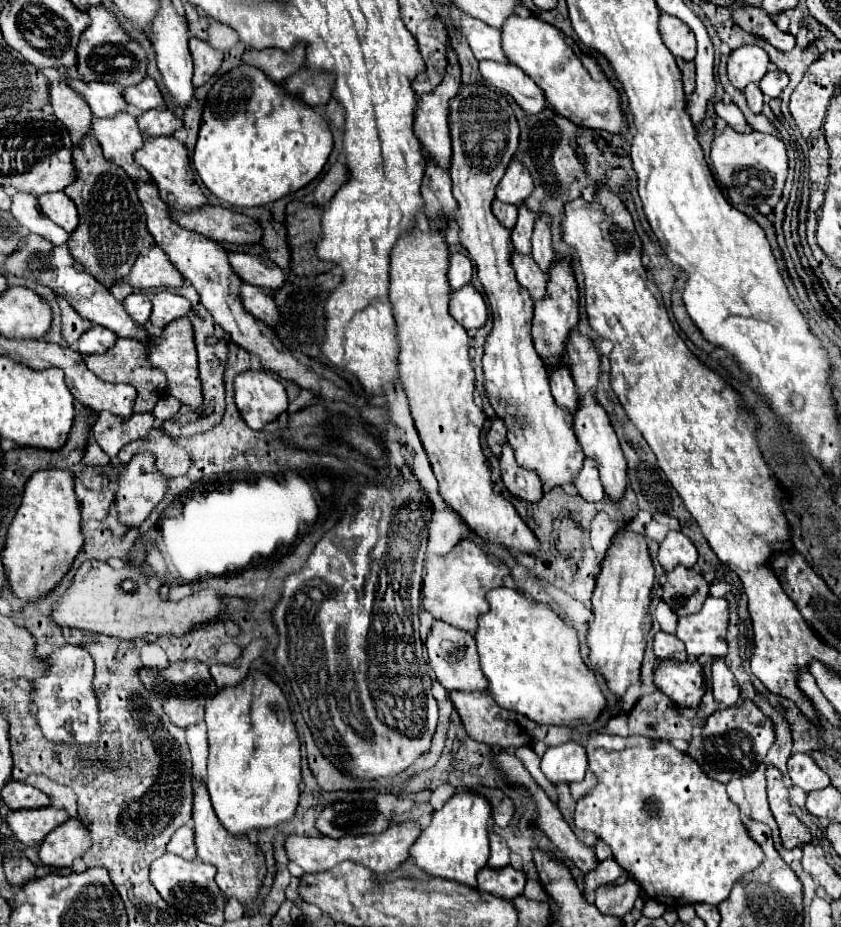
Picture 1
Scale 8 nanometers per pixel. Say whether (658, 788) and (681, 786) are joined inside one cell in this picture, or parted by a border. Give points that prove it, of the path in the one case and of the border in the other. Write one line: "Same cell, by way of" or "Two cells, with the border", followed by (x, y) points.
Same cell, by way of (669, 783)

